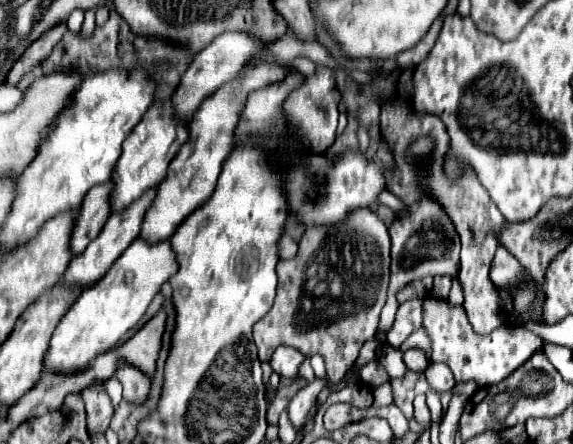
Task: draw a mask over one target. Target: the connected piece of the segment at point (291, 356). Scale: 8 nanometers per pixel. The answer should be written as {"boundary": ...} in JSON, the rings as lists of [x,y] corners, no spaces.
{"boundary":[[[280,345],[272,359],[270,359],[270,365],[276,373],[280,373],[282,377],[296,377],[298,375],[298,369],[304,361],[304,355],[294,349],[294,347],[286,347],[286,345]]]}

